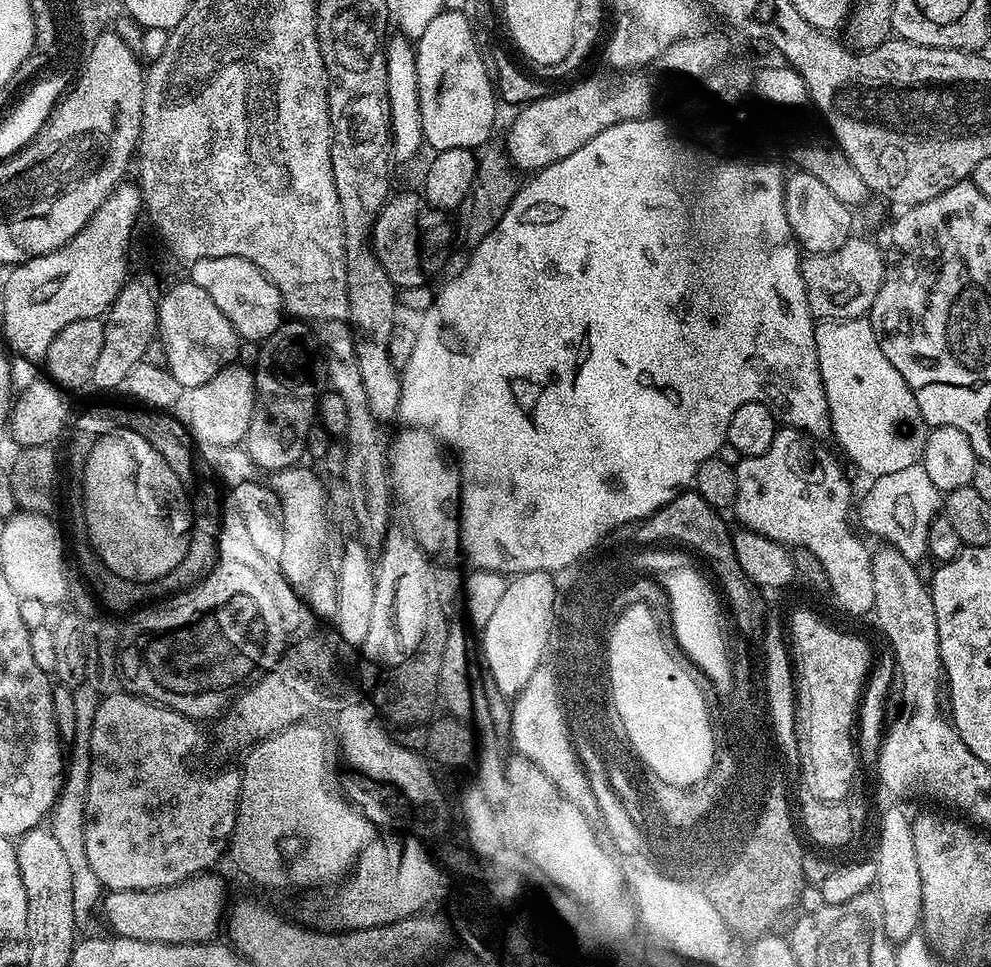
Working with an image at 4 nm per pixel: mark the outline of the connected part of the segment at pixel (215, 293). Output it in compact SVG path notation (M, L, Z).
M237 256L202 258L191 261L190 268L190 283L202 286L202 290L210 294L210 302L214 302L214 306L218 306L222 314L226 314L241 341L263 342L280 329L286 316L280 291L278 286L274 286L274 282L266 278L266 274L262 274L262 270L258 270L258 266L254 266L254 262L246 262L246 258Z

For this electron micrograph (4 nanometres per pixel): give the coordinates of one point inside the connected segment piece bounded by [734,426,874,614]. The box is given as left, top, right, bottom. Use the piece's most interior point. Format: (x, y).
(785, 495)

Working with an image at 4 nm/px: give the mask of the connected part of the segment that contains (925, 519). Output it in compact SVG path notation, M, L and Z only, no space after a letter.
M917 462L895 474L875 477L864 501L859 501L860 520L868 532L881 536L901 556L919 562L928 552L928 529L942 508L942 493L930 482L923 463Z

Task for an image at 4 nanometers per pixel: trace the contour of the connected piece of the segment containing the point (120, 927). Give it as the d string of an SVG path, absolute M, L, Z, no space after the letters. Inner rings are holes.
M212 874L189 876L187 880L181 880L179 884L171 884L165 888L154 888L139 892L109 891L102 900L104 916L108 919L109 926L116 931L115 935L126 940L150 940L157 944L173 946L200 944L203 940L210 939L219 928L221 931L222 917L226 912L226 904L224 908L224 884L218 877L208 875Z

